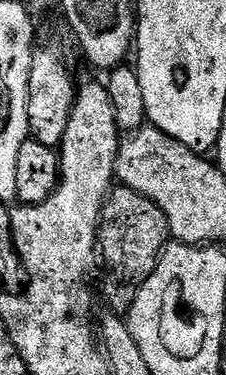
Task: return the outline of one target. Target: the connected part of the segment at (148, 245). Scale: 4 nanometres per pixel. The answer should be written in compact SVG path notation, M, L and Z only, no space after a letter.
M117 187L110 192L101 212L101 227L97 230L97 243L102 258L109 261L121 261L109 269L109 282L105 285L105 297L114 314L128 314L135 303L137 291L145 280L153 274L157 260L166 245L170 244L167 215L159 211L151 199L139 195L139 191L131 191Z

